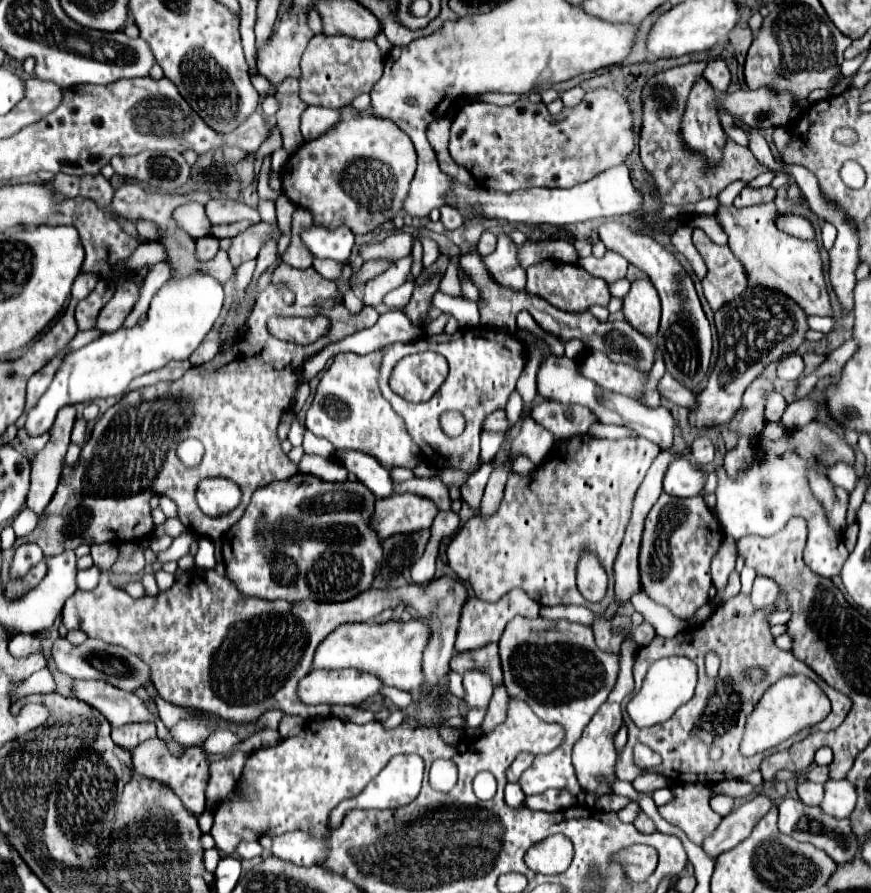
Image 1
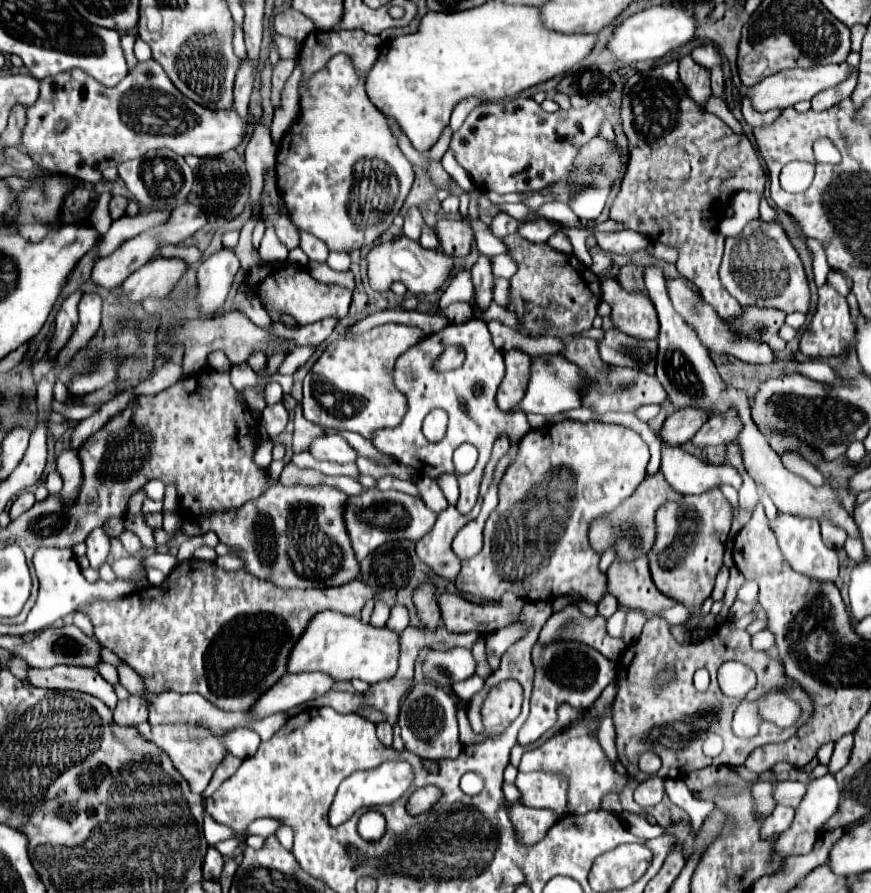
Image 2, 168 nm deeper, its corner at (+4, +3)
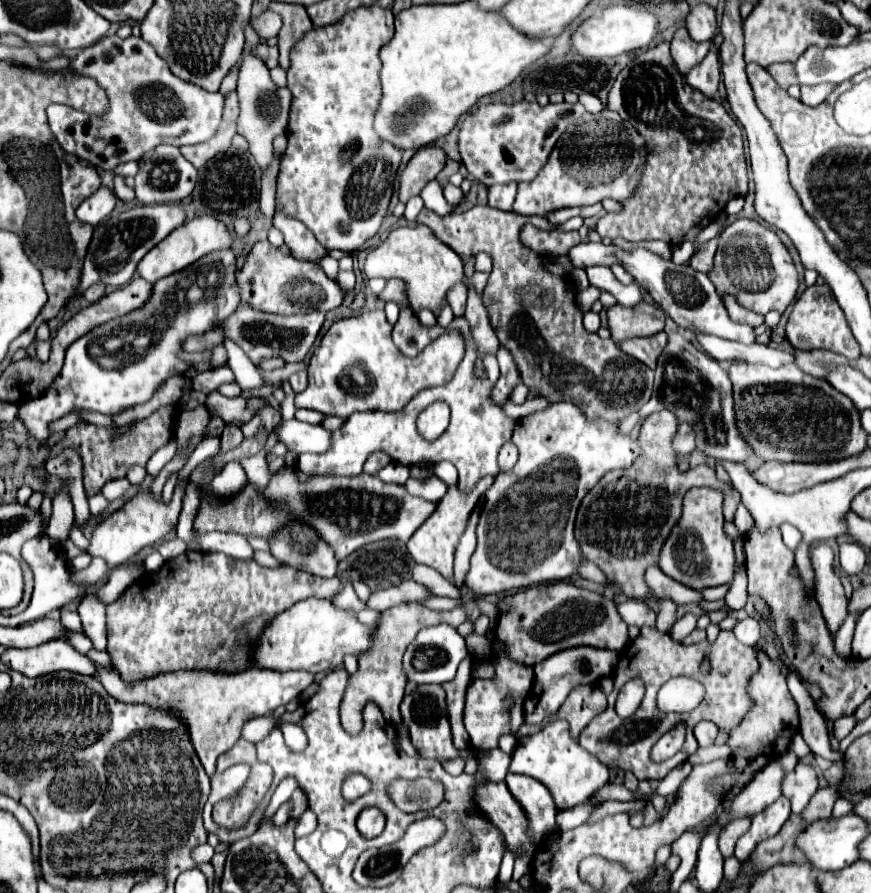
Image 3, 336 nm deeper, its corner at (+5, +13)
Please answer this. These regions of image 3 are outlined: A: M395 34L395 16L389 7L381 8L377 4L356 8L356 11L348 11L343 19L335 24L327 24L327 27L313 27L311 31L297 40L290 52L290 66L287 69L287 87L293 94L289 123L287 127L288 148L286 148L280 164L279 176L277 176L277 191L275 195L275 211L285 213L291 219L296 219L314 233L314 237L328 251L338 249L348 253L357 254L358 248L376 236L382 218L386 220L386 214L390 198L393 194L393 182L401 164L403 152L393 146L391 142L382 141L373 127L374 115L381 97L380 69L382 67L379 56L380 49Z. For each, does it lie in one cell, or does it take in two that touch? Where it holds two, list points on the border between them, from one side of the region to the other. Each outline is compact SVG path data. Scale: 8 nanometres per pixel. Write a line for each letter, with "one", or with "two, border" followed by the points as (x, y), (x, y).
A: one

